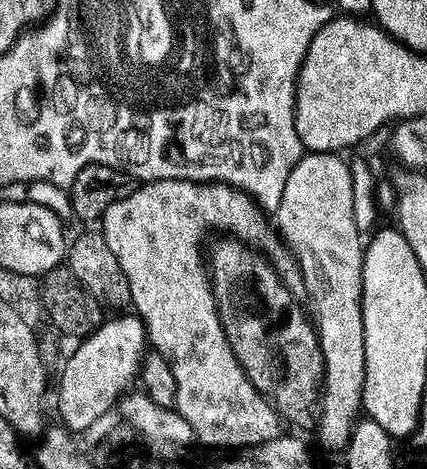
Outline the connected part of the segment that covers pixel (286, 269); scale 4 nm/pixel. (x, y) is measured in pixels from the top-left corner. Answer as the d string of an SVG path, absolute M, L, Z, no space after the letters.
M160 179L154 182L143 182L141 185L135 186L129 195L123 199L114 202L107 211L105 211L100 220L100 233L108 241L108 249L112 249L112 253L116 253L116 261L120 261L120 269L124 269L124 277L128 277L128 285L130 286L130 303L143 325L146 327L146 334L149 342L152 344L153 350L164 356L170 363L172 369L172 377L176 377L176 397L174 398L174 407L180 413L180 417L184 417L184 421L188 421L188 425L192 425L195 440L199 444L203 443L206 447L242 447L241 449L249 449L258 447L262 443L267 443L273 439L283 438L284 419L277 407L266 398L262 392L258 391L252 385L252 381L248 381L248 377L244 373L244 369L236 361L236 357L230 348L228 337L222 328L222 321L218 316L218 302L214 299L214 288L212 280L208 274L207 268L204 266L204 251L198 246L202 243L202 238L206 235L206 227L210 231L227 231L227 236L239 239L248 247L257 249L269 262L273 263L278 269L278 274L286 280L287 284L294 285L299 282L300 272L296 266L296 260L288 250L287 244L280 241L276 234L275 228L268 220L267 212L243 190L237 187L231 187L226 183L215 182L193 182L188 179Z

